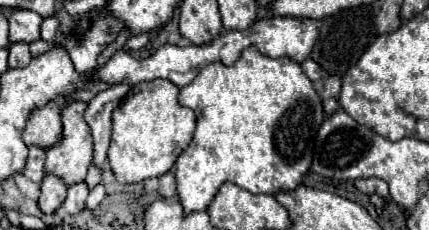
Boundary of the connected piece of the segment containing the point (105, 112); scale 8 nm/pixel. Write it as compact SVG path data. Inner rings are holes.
M115 84L109 90L99 92L87 106L83 118L91 128L91 136L93 136L93 164L97 168L103 166L105 158L107 158L107 148L109 148L109 140L111 140L111 112L121 104L121 100L125 98L125 94L129 92L127 84Z

